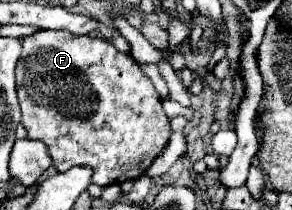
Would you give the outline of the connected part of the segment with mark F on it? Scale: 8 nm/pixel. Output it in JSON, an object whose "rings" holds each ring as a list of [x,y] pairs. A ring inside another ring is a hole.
{"rings":[[[36,31],[24,37],[22,55],[16,65],[16,91],[22,109],[20,123],[30,139],[38,139],[48,147],[52,167],[68,171],[70,167],[86,165],[94,171],[92,181],[102,187],[144,175],[172,133],[168,117],[162,111],[162,99],[138,63],[112,43],[90,35],[78,37],[64,31]]]}

